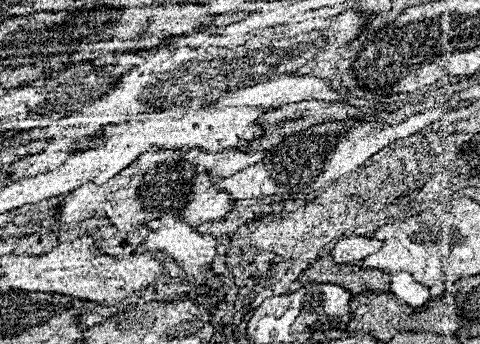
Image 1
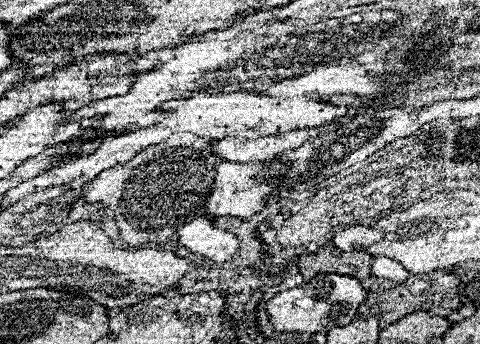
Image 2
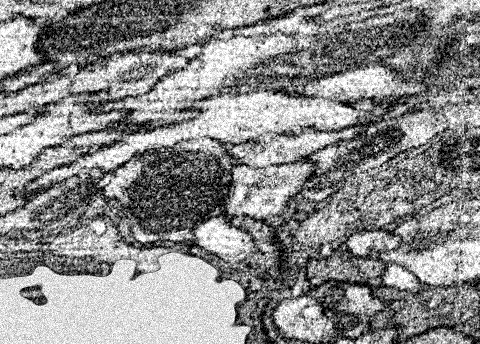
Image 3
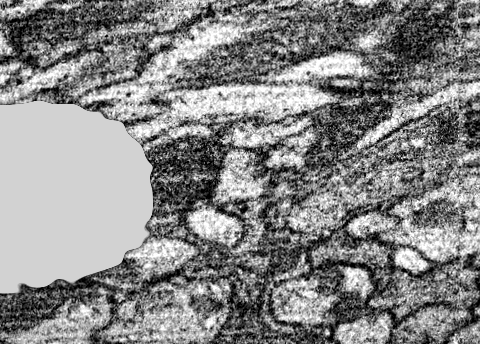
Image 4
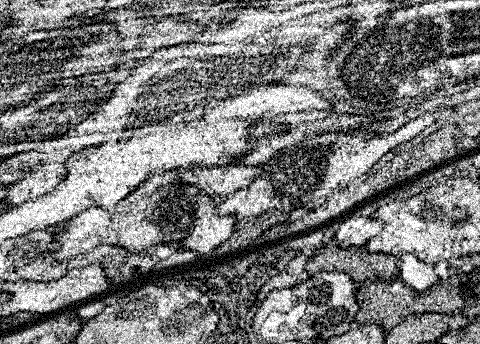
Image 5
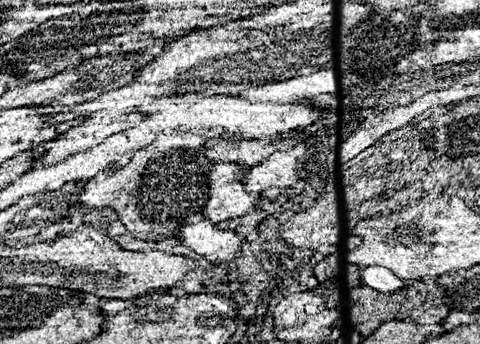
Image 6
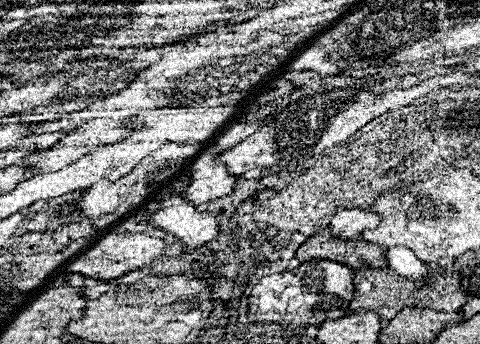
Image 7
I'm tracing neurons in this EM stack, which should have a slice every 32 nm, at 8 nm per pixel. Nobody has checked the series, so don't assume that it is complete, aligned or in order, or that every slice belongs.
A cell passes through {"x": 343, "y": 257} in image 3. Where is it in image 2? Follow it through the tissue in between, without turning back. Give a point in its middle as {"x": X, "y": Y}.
{"x": 329, "y": 259}

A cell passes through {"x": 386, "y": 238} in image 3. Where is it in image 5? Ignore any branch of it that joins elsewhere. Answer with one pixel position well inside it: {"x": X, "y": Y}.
{"x": 356, "y": 231}

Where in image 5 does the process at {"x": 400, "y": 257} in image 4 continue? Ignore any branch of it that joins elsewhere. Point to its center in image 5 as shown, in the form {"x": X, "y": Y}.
{"x": 420, "y": 276}

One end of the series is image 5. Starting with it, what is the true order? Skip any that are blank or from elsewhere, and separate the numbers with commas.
5, 1, 7, 6, 4, 2, 3

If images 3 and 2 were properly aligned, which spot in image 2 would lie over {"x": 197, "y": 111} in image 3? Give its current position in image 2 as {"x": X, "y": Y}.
{"x": 181, "y": 107}

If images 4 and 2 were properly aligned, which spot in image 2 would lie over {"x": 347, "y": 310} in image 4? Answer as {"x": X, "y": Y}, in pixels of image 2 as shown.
{"x": 338, "y": 319}

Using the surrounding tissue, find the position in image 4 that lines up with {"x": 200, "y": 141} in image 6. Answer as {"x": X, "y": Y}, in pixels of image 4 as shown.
{"x": 208, "y": 132}

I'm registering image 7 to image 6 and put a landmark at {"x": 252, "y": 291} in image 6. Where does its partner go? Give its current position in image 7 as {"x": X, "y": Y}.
{"x": 232, "y": 271}

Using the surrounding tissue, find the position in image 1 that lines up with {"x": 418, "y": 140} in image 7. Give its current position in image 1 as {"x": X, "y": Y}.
{"x": 427, "y": 168}

